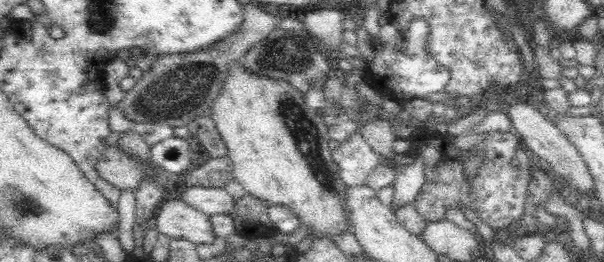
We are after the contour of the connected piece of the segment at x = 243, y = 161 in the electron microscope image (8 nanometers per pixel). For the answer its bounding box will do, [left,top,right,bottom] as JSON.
[208,61,354,245]

